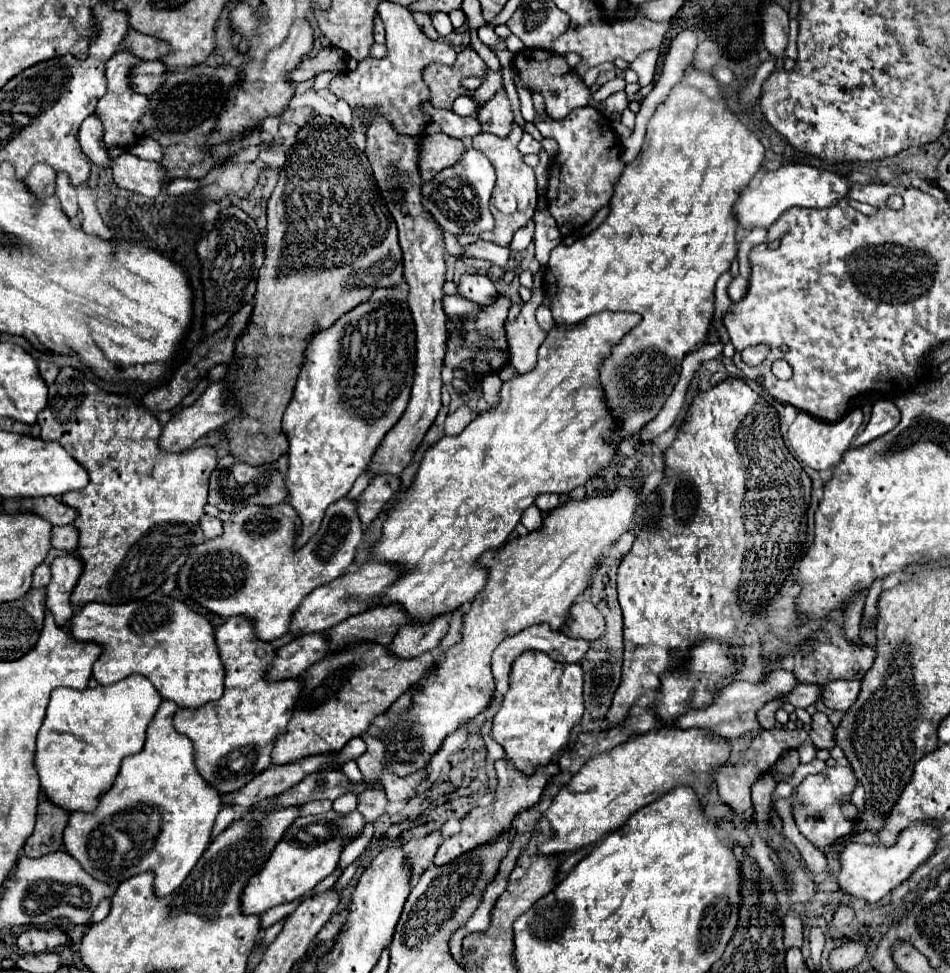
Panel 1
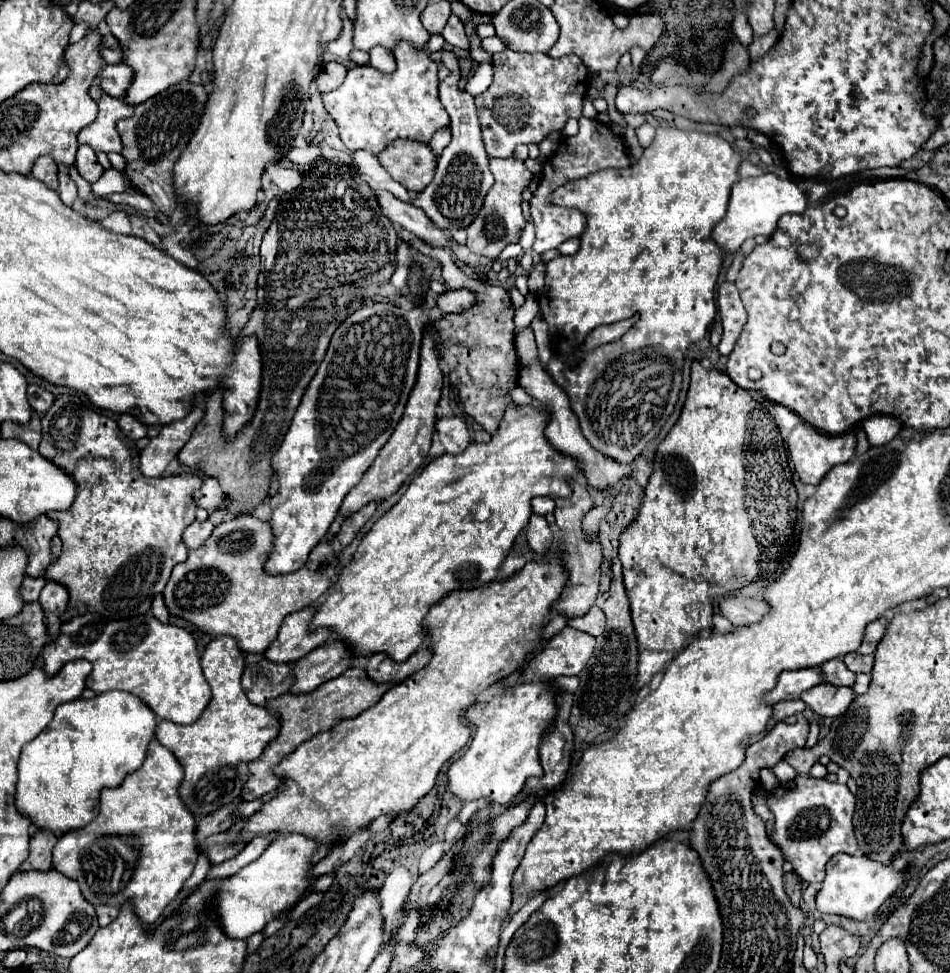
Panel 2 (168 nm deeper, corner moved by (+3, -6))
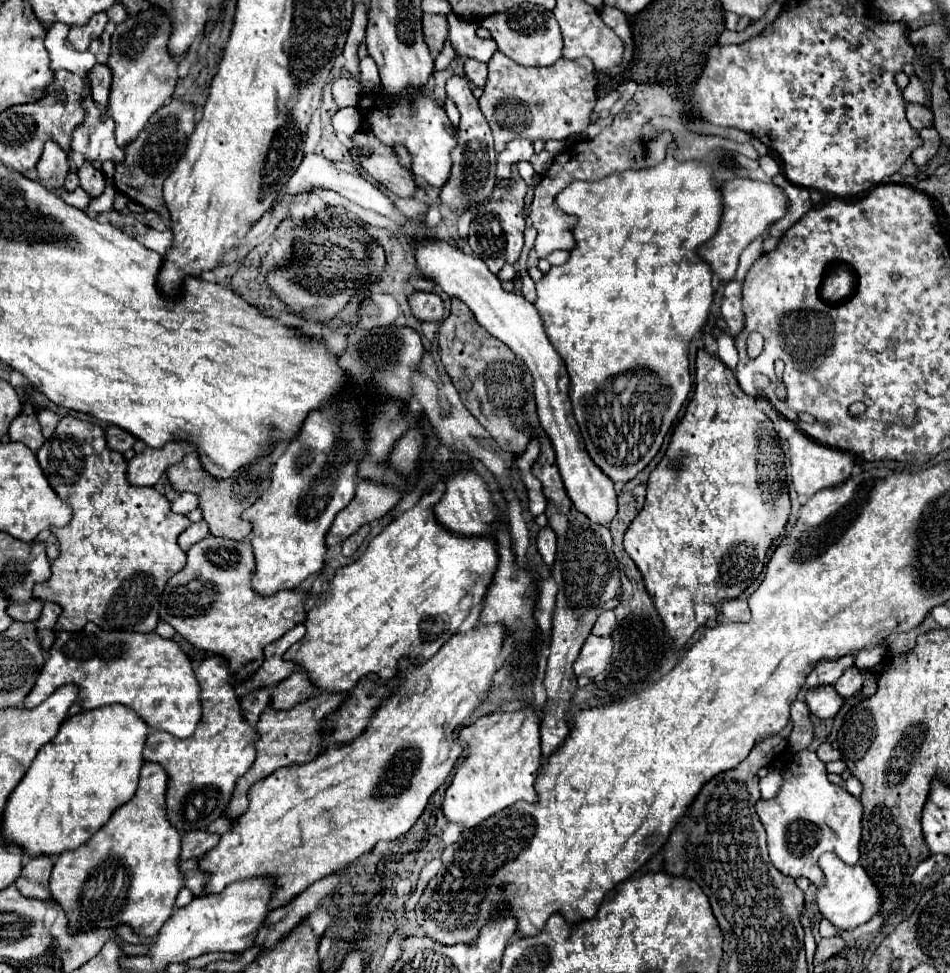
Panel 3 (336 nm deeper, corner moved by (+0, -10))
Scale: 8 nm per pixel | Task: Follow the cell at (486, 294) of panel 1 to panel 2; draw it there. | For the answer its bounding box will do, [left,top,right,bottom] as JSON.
[436,289,478,313]

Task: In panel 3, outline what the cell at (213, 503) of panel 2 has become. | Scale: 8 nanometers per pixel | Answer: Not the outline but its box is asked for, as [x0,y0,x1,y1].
[171,493,197,513]

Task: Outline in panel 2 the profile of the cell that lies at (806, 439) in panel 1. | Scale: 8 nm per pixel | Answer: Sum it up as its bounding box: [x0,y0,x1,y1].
[788,423,856,485]

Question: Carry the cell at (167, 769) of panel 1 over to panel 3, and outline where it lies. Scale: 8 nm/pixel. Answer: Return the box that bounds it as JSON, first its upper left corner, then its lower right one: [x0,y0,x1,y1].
[49,763,183,937]

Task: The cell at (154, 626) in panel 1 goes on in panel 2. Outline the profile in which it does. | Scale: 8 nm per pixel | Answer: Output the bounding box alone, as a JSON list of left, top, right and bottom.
[42,613,212,725]

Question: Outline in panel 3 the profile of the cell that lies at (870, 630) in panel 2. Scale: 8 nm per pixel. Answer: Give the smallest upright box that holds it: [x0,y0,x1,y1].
[855,645,883,669]

